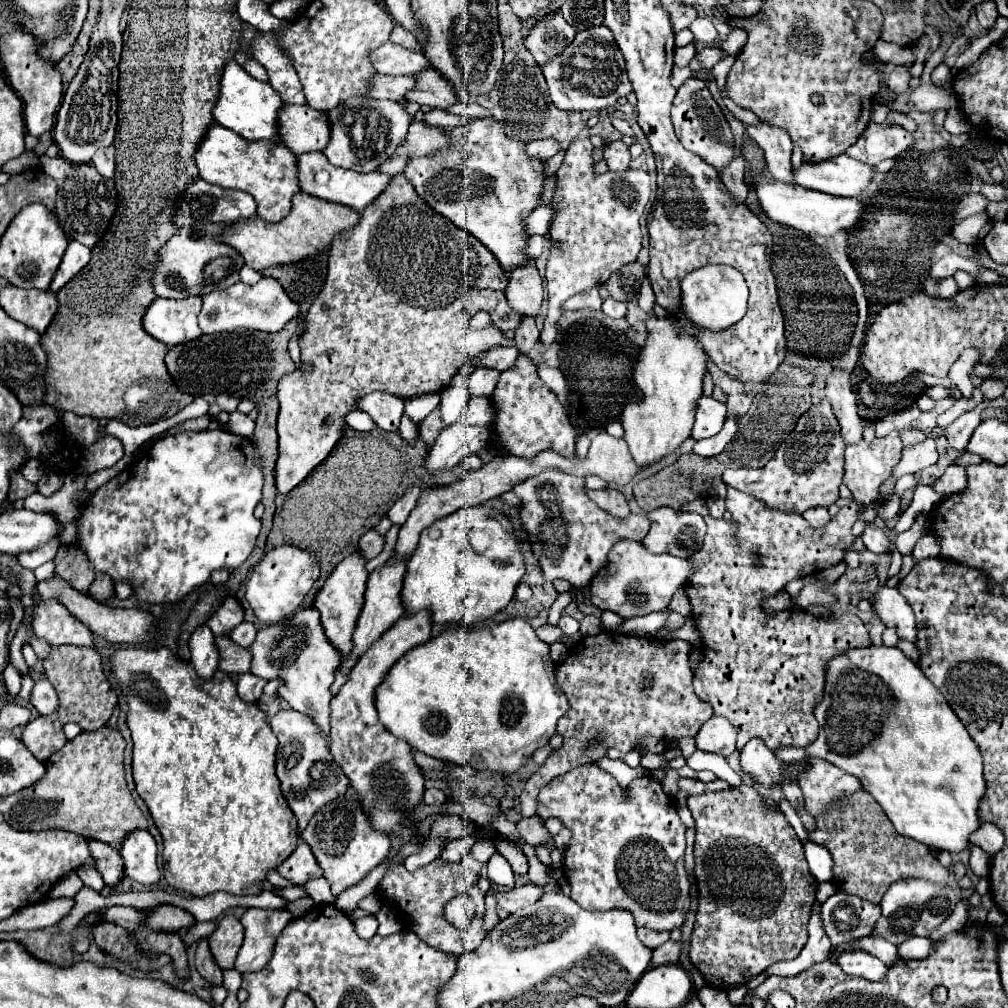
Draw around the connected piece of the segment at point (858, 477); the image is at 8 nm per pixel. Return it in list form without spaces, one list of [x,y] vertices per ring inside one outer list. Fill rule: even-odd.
[[[890,431],[886,437],[876,437],[872,443],[860,441],[854,445],[846,445],[846,473],[844,473],[844,485],[852,491],[852,501],[858,505],[870,505],[876,501],[886,501],[886,497],[894,497],[896,491],[892,489],[888,495],[882,495],[882,483],[892,477],[894,467],[900,461],[902,441],[898,431]]]

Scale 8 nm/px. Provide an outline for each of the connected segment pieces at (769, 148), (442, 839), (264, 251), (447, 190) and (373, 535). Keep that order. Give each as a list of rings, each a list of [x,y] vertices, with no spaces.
[[[766,123],[760,125],[746,125],[748,135],[764,149],[766,153],[766,167],[774,179],[794,183],[792,177],[792,163],[790,163],[790,153],[792,153],[792,141],[790,135],[784,129],[770,127]]]
[[[440,815],[430,823],[430,835],[424,839],[426,847],[420,853],[410,855],[404,865],[410,871],[416,871],[418,867],[434,861],[442,853],[442,845],[454,837],[466,837],[472,835],[472,829],[466,825],[466,821],[458,815]]]
[[[296,193],[290,213],[284,217],[284,221],[268,223],[260,217],[242,219],[242,221],[226,227],[220,235],[220,241],[230,245],[232,249],[236,249],[244,257],[244,263],[248,267],[262,271],[266,267],[280,265],[280,263],[296,263],[308,255],[328,249],[334,235],[340,233],[342,229],[354,227],[358,223],[358,219],[360,219],[360,213],[346,205],[318,199],[308,193]]]
[[[478,119],[450,133],[454,137],[450,149],[442,149],[442,153],[430,157],[410,159],[404,167],[404,175],[432,209],[468,229],[510,273],[526,261],[520,253],[528,243],[522,213],[530,213],[538,203],[544,181],[542,161],[526,157],[526,143],[508,139],[494,119]]]
[[[372,529],[372,531],[368,531],[368,533],[360,539],[358,553],[360,553],[362,557],[366,557],[366,561],[368,561],[368,559],[374,559],[374,557],[382,551],[382,547],[384,547],[384,537],[378,535],[378,533]]]

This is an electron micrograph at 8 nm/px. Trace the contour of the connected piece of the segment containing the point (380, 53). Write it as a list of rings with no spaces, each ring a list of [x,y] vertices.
[[[386,41],[374,53],[370,53],[370,63],[374,65],[376,73],[382,75],[416,75],[422,69],[430,67],[428,59],[422,57],[418,49],[410,51],[392,41]]]

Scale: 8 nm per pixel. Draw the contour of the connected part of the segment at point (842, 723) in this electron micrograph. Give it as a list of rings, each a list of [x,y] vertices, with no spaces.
[[[886,645],[858,647],[832,657],[826,663],[824,697],[814,705],[814,717],[820,723],[818,741],[806,749],[776,749],[774,753],[780,759],[800,761],[804,757],[820,757],[844,769],[860,779],[862,787],[880,803],[898,833],[938,851],[964,851],[970,833],[980,825],[976,809],[986,789],[982,757],[962,721],[912,659],[898,647]]]

